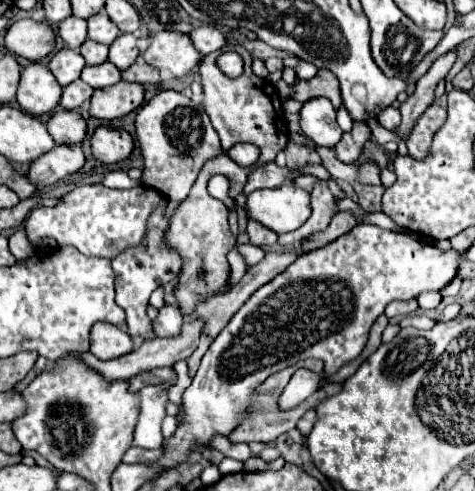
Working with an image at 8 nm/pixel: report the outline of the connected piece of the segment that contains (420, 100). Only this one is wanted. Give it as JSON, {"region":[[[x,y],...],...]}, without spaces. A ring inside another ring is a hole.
{"region":[[[457,47],[451,49],[451,51],[447,51],[445,55],[441,55],[441,57],[431,65],[431,69],[417,81],[415,93],[409,95],[409,97],[401,103],[399,111],[401,111],[401,117],[403,117],[403,119],[401,119],[401,125],[397,127],[397,135],[399,135],[401,139],[407,137],[407,133],[409,133],[411,127],[413,127],[413,123],[419,119],[419,115],[433,103],[433,91],[435,91],[437,83],[447,77],[447,73],[449,73],[449,69],[453,67],[455,59],[457,59]]]}

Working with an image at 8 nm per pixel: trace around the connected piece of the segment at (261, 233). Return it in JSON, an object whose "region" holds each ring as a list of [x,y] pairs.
{"region":[[[249,221],[247,235],[249,235],[249,243],[259,245],[259,247],[275,245],[275,241],[277,241],[277,235],[273,231],[267,231],[267,227],[259,227],[259,223],[255,223],[255,221]]]}

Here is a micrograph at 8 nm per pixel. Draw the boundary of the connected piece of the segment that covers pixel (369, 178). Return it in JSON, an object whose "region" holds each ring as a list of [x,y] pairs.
{"region":[[[363,163],[359,165],[359,181],[361,183],[369,183],[369,185],[379,185],[379,169],[371,163]]]}

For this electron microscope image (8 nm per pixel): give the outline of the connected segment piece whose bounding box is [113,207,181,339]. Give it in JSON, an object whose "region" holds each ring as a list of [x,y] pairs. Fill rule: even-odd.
{"region":[[[159,207],[159,211],[155,211],[155,215],[151,215],[149,225],[147,225],[147,235],[143,239],[145,247],[133,247],[131,251],[123,251],[123,255],[117,255],[113,259],[113,271],[115,271],[115,291],[117,291],[117,305],[125,309],[127,313],[127,325],[129,325],[129,335],[135,337],[139,335],[141,339],[155,339],[155,331],[151,325],[151,319],[147,317],[147,303],[151,293],[173,281],[179,275],[181,269],[181,259],[175,251],[171,251],[169,247],[163,245],[161,237],[167,229],[167,219],[163,219],[163,207]]]}

